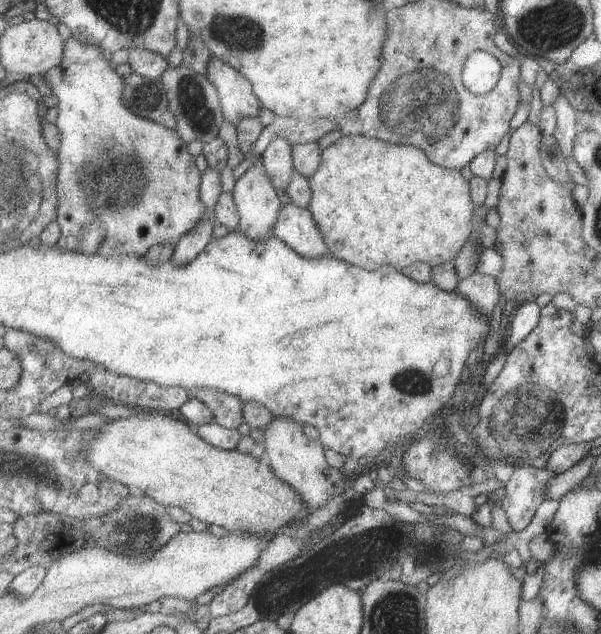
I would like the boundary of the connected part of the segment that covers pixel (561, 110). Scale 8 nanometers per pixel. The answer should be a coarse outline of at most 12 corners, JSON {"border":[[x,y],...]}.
{"border":[[564,96],[550,106],[553,137],[563,158],[572,158],[577,112]]}

